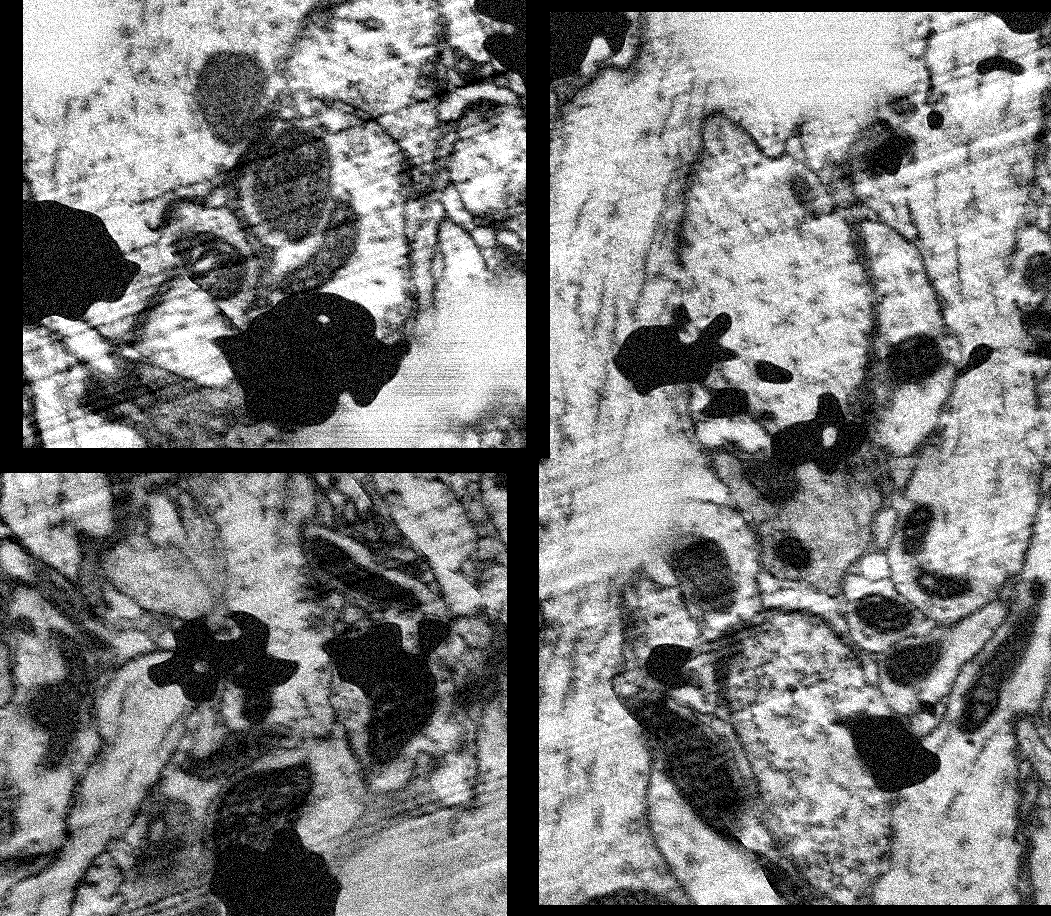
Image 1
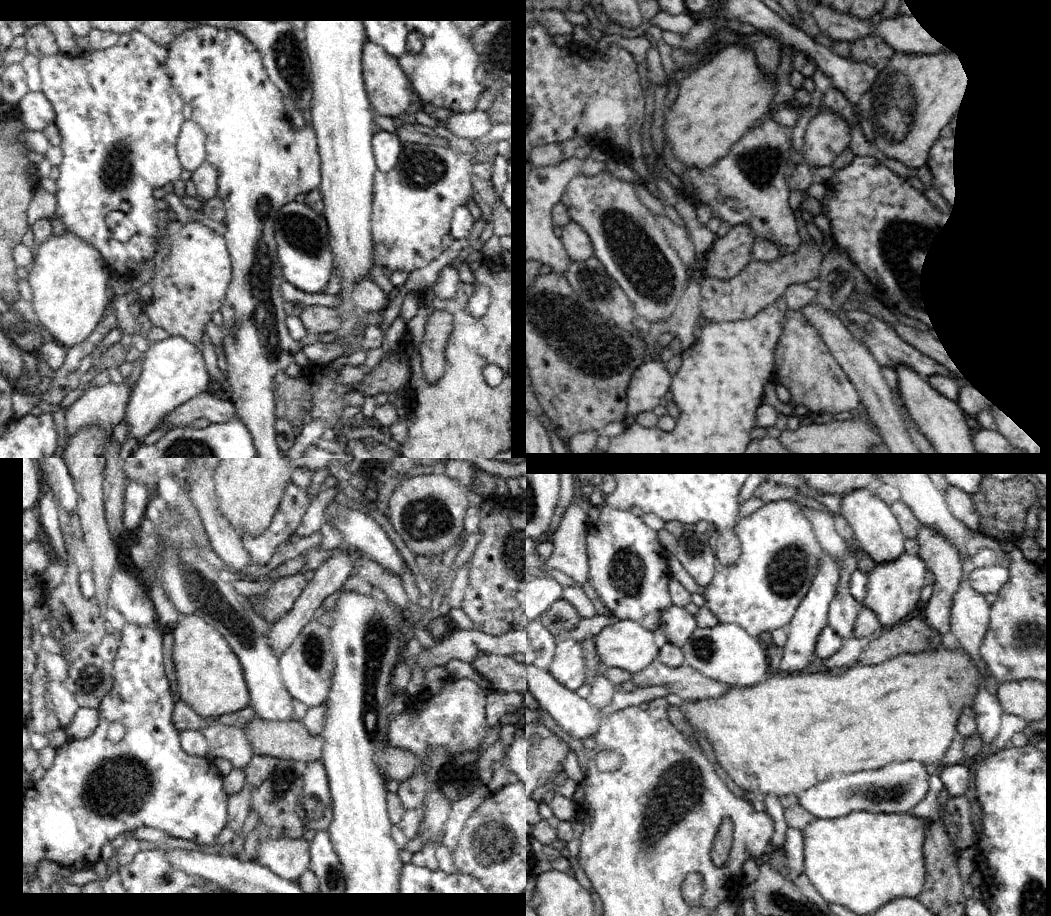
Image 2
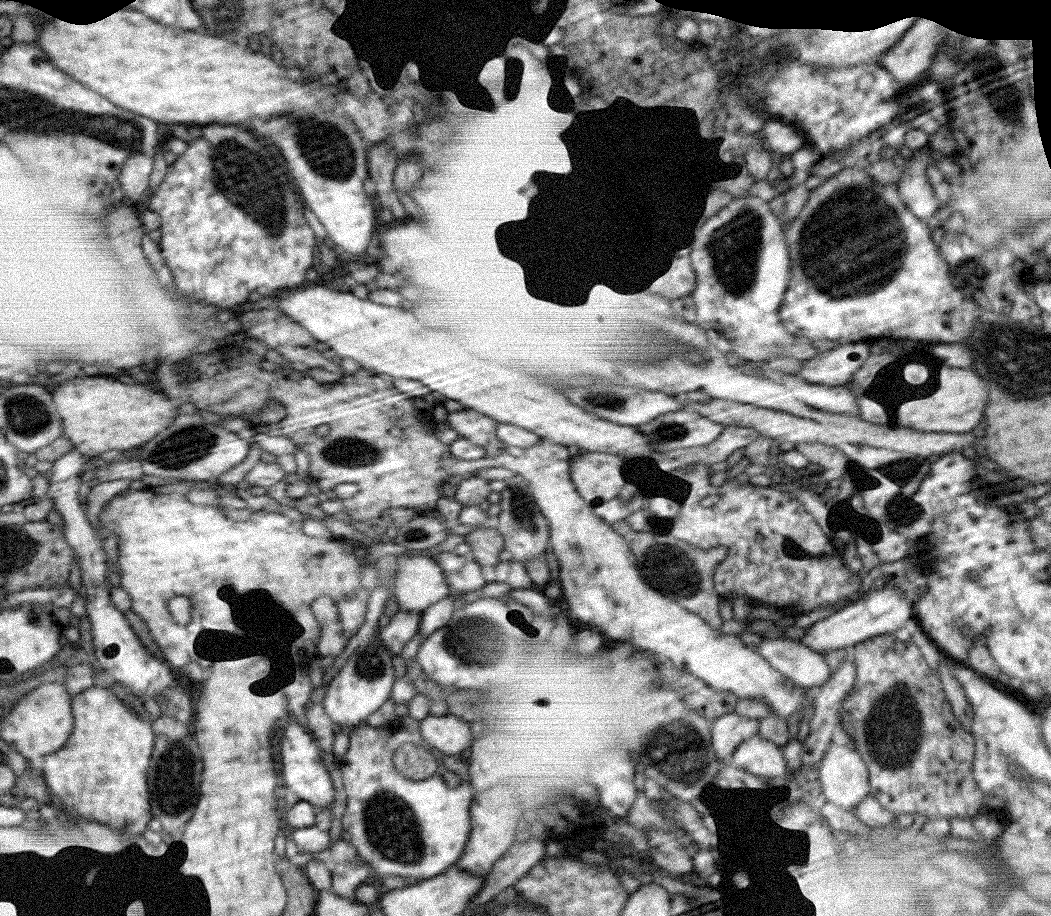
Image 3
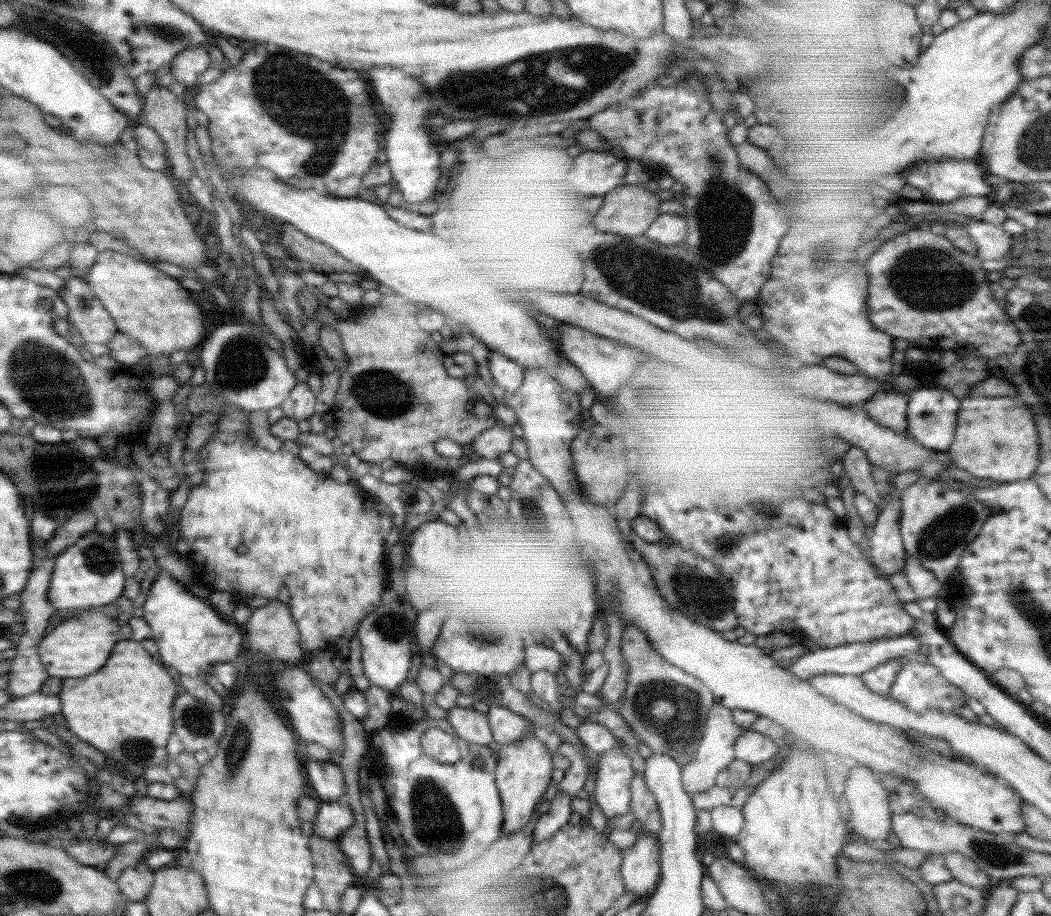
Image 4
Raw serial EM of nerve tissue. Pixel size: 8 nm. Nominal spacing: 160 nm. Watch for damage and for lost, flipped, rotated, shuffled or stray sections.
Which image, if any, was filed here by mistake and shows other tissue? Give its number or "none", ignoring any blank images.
1

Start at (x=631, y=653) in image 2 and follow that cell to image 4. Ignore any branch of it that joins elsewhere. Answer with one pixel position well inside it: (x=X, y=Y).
(x=436, y=547)

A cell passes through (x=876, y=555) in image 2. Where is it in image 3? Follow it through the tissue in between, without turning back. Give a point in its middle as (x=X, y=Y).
(x=430, y=904)

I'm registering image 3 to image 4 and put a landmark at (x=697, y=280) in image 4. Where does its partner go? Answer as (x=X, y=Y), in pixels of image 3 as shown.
(x=662, y=338)

